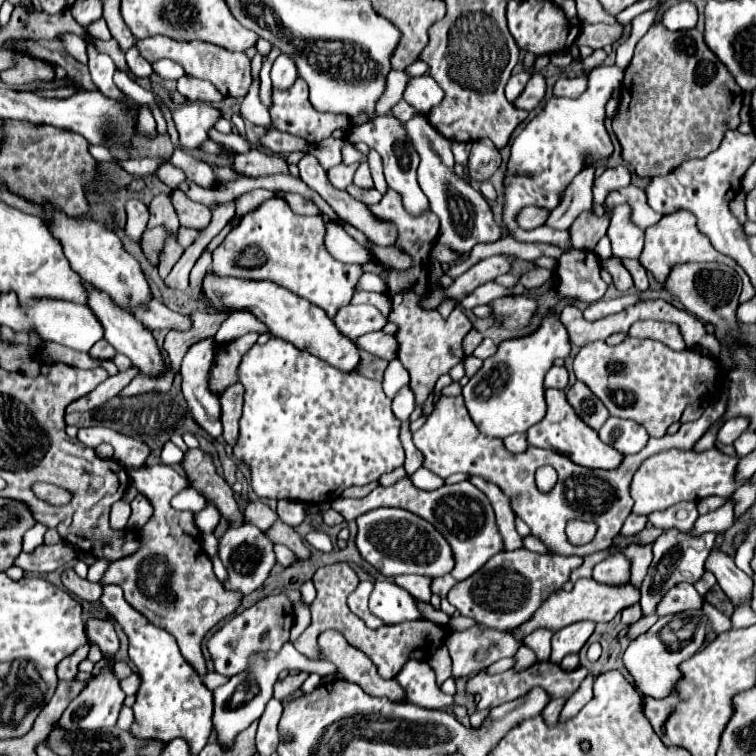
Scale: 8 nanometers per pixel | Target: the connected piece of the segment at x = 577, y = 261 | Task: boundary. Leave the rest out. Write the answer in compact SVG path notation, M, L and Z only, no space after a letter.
M569 249L559 259L555 269L555 277L559 279L559 295L561 297L575 297L587 303L599 301L607 289L605 281L601 279L601 261L593 251Z

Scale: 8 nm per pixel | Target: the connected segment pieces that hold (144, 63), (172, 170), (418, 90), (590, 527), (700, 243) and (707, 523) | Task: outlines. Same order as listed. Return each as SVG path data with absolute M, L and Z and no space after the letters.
M131 47L131 49L125 53L125 57L127 57L129 69L131 69L137 77L151 77L151 73L153 73L151 63L139 55L137 47Z
M169 161L161 165L153 175L159 177L169 189L175 189L183 181L187 181L185 173L181 169L173 166Z
M421 75L421 77L417 77L417 79L407 83L403 99L409 105L413 105L417 111L427 115L435 105L441 103L443 91L441 91L441 87L429 75Z
M569 521L567 523L567 539L571 539L573 545L583 545L583 543L589 543L593 539L597 531L597 525L595 523L587 523L587 521Z
M677 211L677 213L671 213L671 215L665 215L661 221L657 221L655 225L647 227L645 231L645 247L643 247L643 253L639 257L641 265L655 275L657 281L665 281L665 277L669 275L669 269L675 265L675 263L689 263L689 261L697 261L697 263L703 263L703 261L717 261L717 263L725 263L725 265L731 265L739 277L743 279L743 291L741 291L741 303L751 299L753 297L753 285L747 277L747 273L743 273L743 269L727 255L719 253L711 241L707 241L707 237L697 229L695 225L695 215L691 215L689 211Z
M727 499L725 505L721 505L715 511L709 511L705 515L699 515L699 519L695 521L695 527L691 531L691 535L701 535L707 531L715 531L715 533L723 533L727 531L733 523L735 523L735 501Z

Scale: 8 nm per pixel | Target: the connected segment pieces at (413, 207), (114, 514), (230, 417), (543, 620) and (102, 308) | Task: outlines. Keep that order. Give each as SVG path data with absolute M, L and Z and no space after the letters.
M383 115L383 117L377 117L375 121L371 121L371 123L355 125L355 127L351 127L351 133L347 133L347 139L351 143L363 141L381 155L385 181L387 181L389 189L401 193L403 207L407 209L407 213L411 213L413 217L419 217L425 211L429 211L429 201L421 193L421 189L417 185L417 179L415 179L415 149L411 145L407 145L409 141L405 137L405 129L403 129L403 123L399 119L395 119L393 115Z
M117 501L113 507L111 507L111 517L109 517L109 523L113 529L125 529L127 525L127 519L129 519L129 513L131 513L131 507L123 501Z
M229 385L221 395L221 421L223 421L223 439L227 445L239 441L239 417L243 415L243 385Z
M579 579L571 591L559 589L555 593L551 593L547 597L547 601L535 611L535 615L529 621L525 621L523 625L519 625L517 629L513 629L513 633L517 637L525 637L527 633L531 633L533 629L539 629L539 627L553 629L553 633L555 633L577 621L593 621L593 623L611 621L619 611L623 611L625 607L629 607L633 603L639 603L639 591L633 585L609 587L609 585L601 585L593 579Z
M87 285L87 291L89 291L89 307L93 309L93 313L97 315L97 319L103 323L103 329L105 329L105 339L123 355L127 355L131 359L131 363L139 369L139 373L147 373L147 377L155 377L155 373L161 373L163 371L163 355L153 339L153 333L143 325L139 323L135 317L131 317L129 313L125 313L123 309L119 309L117 305L111 303L111 299L93 289L91 285Z

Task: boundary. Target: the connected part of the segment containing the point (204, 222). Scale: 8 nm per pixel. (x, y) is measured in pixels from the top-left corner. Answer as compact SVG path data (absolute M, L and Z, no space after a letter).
M179 189L173 191L171 201L173 201L173 207L177 209L177 215L179 215L181 225L195 227L195 229L203 229L203 227L209 225L209 221L211 221L211 209L207 205L201 205L201 203L191 201Z

